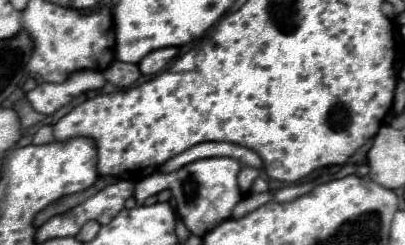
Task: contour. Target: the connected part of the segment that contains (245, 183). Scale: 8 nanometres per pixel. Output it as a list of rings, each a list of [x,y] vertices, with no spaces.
[[[242,167],[242,169],[240,169],[240,173],[238,173],[238,187],[240,187],[242,197],[248,197],[248,195],[250,195],[252,183],[256,181],[258,175],[260,175],[258,169],[252,169],[252,167]]]

